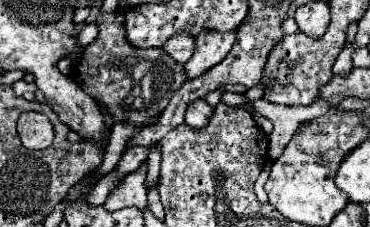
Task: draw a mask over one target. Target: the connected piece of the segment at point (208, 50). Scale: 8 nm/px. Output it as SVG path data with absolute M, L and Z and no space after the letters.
M202 30L196 38L196 50L192 58L186 62L186 76L188 80L198 78L212 66L220 64L226 54L230 52L232 44L236 40L236 32L214 32L214 30Z

